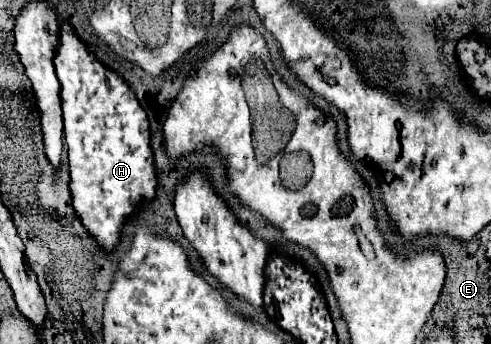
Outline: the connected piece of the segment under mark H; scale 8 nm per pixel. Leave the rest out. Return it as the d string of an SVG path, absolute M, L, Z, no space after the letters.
M66 20L58 30L54 64L62 84L60 96L70 158L72 204L84 228L102 248L112 250L120 240L124 222L136 212L138 202L142 198L152 200L156 194L158 178L150 146L148 114L126 80L104 66Z

